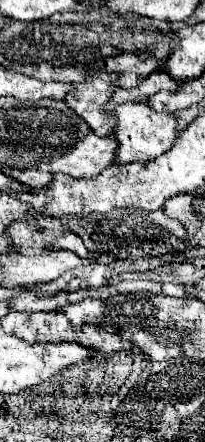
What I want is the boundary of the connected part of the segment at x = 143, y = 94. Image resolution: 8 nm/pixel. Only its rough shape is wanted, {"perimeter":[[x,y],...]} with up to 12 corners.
{"perimeter":[[152,72],[136,88],[118,88],[108,112],[124,102],[144,102],[148,96],[180,88],[164,72]]}

